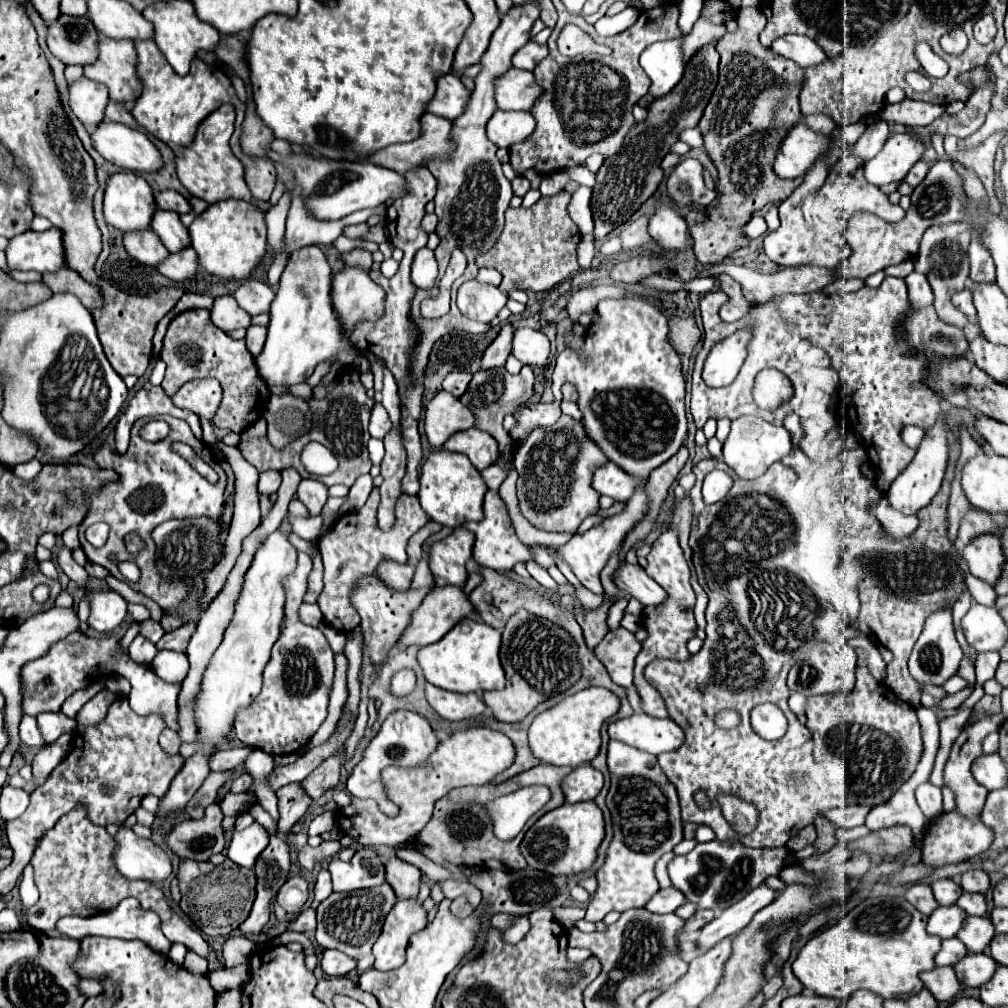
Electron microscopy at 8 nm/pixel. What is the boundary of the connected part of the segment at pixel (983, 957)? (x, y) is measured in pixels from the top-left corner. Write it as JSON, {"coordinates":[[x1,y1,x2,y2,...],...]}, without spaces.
{"coordinates":[[969,953,963,959,959,959,959,963,955,963,953,969,961,985,981,987,993,977,997,963,987,953]]}

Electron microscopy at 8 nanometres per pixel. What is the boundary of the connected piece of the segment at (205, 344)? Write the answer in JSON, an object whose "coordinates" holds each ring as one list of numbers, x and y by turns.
{"coordinates":[[191,309,179,313,163,339,161,359,167,363,167,373,161,383,167,395,175,395,183,383,199,377,213,377,223,387,221,405,213,417,213,425,219,429,229,429,233,433,243,433,267,411,267,399,271,397,267,383,263,383,255,359,245,347,245,339,233,339,215,327,209,319,207,309]]}

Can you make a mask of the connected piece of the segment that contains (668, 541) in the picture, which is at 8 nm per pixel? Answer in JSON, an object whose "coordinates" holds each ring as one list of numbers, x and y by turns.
{"coordinates":[[663,531,659,535,659,539,653,543,653,549,651,553,647,555,647,561,649,565,645,567,647,575,651,579,655,579,665,591,667,591,667,599,663,605,659,607,651,607,651,609,643,609,643,625,647,629,647,639,641,643,641,653,637,655,635,659,635,689,641,697,641,707,643,707,643,713,651,715,651,717,667,717,667,709,665,709,665,703,661,699,661,695,647,683,647,679,643,677,643,669,647,663,651,663,653,659,687,659,689,657,689,651,685,647,685,643,695,637,695,617,693,617,693,605,695,605,695,591,689,583,689,577,691,577,691,571,689,571,689,565,683,557,683,549,679,547,679,541,677,541,677,533,675,531]]}

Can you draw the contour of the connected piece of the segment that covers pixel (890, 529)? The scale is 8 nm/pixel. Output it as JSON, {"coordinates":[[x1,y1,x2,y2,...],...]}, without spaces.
{"coordinates":[[883,497,873,509,873,515,881,521,883,529,887,533,891,533,893,539,903,539,909,537,917,527,919,527,919,519,915,515,903,515,899,511,893,511,887,503,887,499]]}

